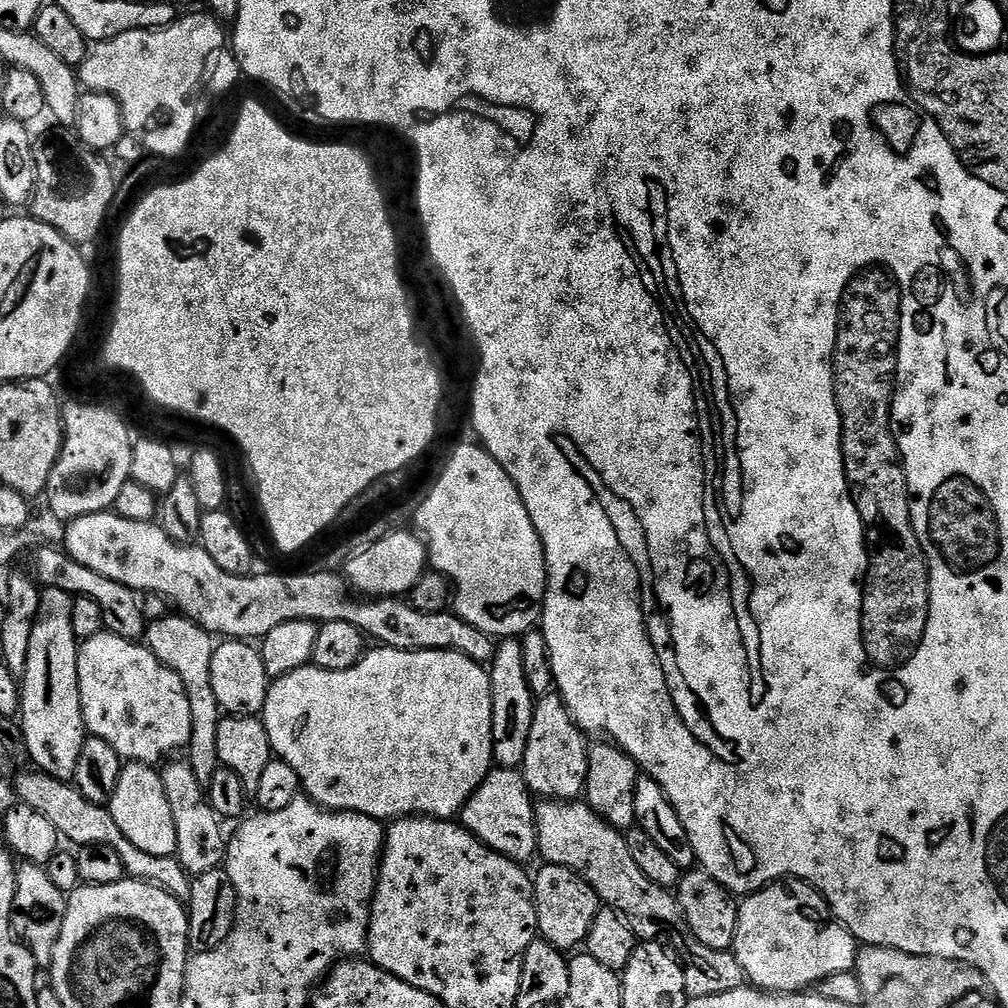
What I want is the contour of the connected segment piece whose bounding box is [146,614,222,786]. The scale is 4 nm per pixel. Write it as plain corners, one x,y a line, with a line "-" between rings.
166,614
151,621
146,628
146,643
150,651
186,686
186,698
190,698
190,722
192,737
186,749
186,759
194,774
207,786
216,769
221,767
218,758
218,726
222,719
222,709
218,698
214,698
214,686
210,686
210,658
214,647
213,633
189,620
187,616

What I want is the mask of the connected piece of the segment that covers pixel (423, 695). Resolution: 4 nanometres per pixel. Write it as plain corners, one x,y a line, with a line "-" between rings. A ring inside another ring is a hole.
376,646
373,647
373,649
373,652
372,649
365,651
364,656
350,670
331,672
330,670
322,670
315,666
309,666
294,670
285,676
275,677
275,679
269,683
262,719
266,726
266,734
270,738
270,746
272,747
273,753
290,766
294,766
294,774
298,774
303,795
307,796
308,799
314,803
319,804
321,808
327,808
329,812
357,812
358,814
366,814
370,818
381,822
395,822
414,816
426,816
434,820
452,820
453,818
459,817
460,811
464,809
470,797
478,790
478,786
482,786
482,782
488,777
488,773
491,772
494,767
492,758
492,691
490,690
488,668
457,652
403,652
397,648
385,648
383,646

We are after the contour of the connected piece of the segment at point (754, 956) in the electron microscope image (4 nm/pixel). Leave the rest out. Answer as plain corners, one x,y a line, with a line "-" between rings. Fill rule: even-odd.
785,878
751,892
739,901
736,909
736,933
730,951
738,958
749,985
766,992
791,994
820,985
834,974
853,971
856,967
858,941
835,916
824,897
805,880

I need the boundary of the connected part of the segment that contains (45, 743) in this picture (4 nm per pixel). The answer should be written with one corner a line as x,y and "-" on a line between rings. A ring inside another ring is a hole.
44,588
36,625
30,634
30,654
20,686
18,721
24,731
24,748
35,767
47,776
75,781
82,746
90,733
84,724
82,698
78,690
78,641
70,618
74,618
73,596
57,588

